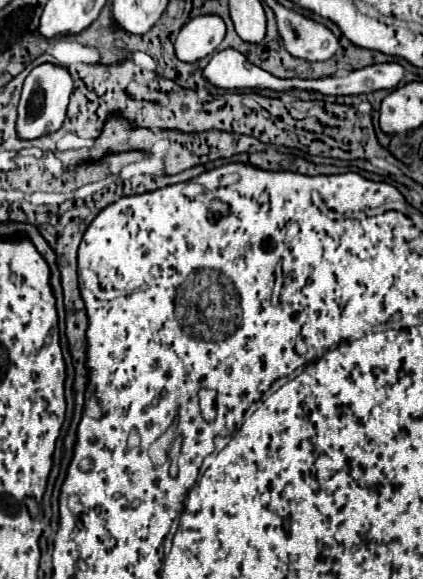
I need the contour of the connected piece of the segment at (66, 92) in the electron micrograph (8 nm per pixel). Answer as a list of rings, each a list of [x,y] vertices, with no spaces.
[[[51,61],[41,63],[39,67],[33,67],[23,83],[23,93],[19,101],[17,135],[21,139],[35,139],[35,137],[57,131],[65,121],[71,91],[73,91],[73,77],[69,75],[65,67],[51,63]]]

